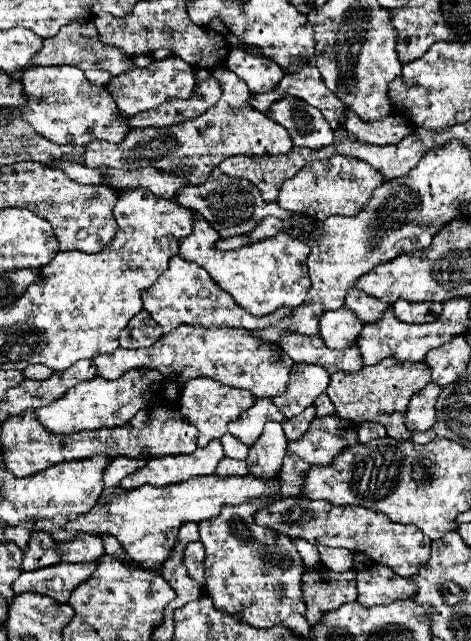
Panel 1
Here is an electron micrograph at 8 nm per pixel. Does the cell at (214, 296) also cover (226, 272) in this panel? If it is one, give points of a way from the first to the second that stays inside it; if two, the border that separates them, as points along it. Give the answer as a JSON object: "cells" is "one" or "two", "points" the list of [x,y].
{"cells":"two","points":[[178,255],[204,268],[209,273],[209,276],[225,292],[228,292],[233,297],[233,300],[243,310],[249,312],[250,315],[266,316]]}

